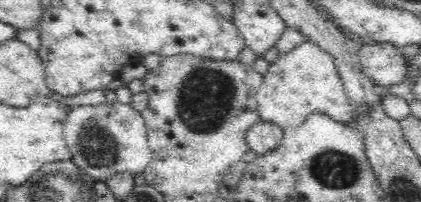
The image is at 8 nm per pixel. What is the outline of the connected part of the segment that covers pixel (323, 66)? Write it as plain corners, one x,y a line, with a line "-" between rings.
312,42
303,43
290,52
279,53
278,60
270,65
266,74
263,74
263,83
258,89
256,97
260,121
274,122
284,131
300,126
314,112
326,114
344,124
352,123
354,112
349,98
346,96
345,86
335,65
334,57

